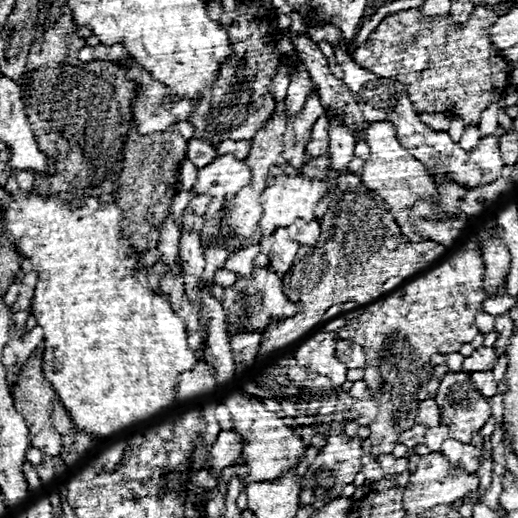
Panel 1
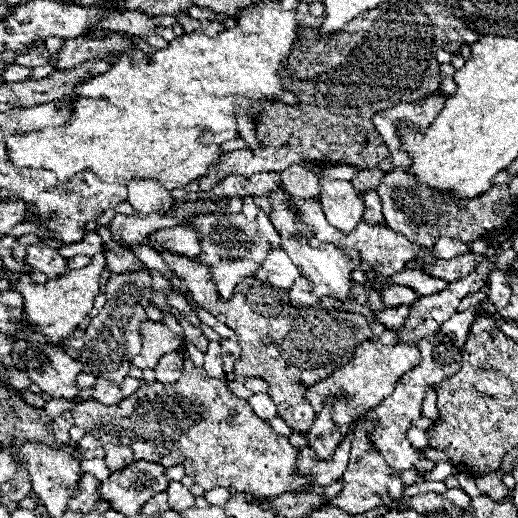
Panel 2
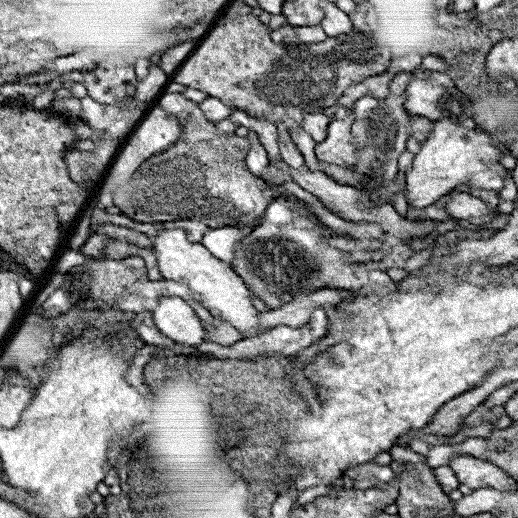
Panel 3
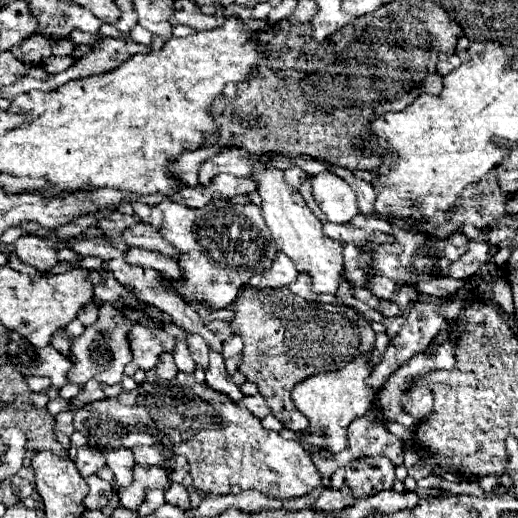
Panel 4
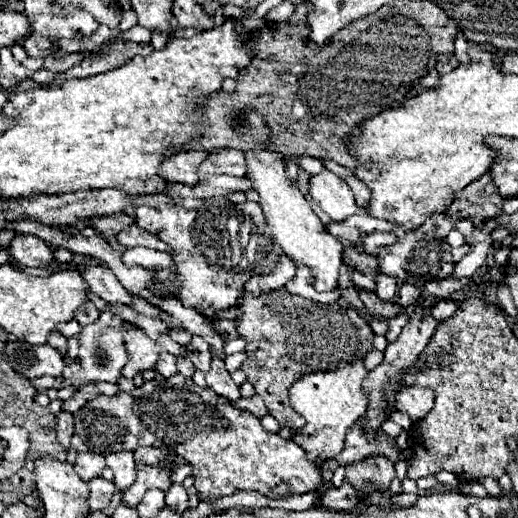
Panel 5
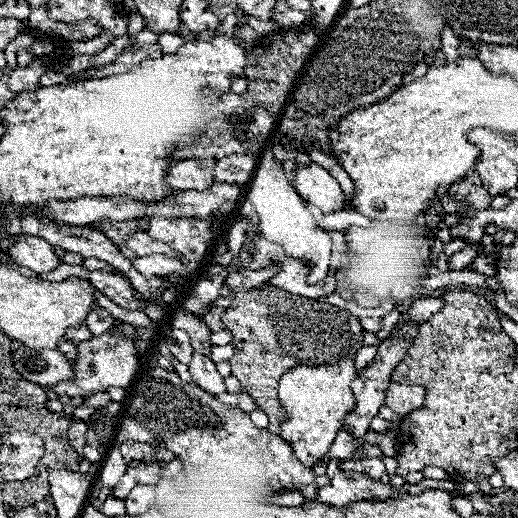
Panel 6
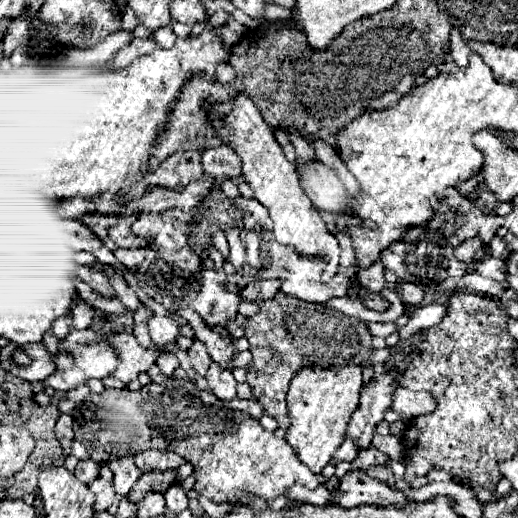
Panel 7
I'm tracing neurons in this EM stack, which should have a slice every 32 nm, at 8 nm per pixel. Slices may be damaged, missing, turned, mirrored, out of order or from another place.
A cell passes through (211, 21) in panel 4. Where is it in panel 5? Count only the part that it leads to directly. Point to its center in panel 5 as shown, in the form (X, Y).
(188, 13)

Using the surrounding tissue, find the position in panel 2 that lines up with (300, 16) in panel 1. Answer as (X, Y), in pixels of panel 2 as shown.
(513, 261)

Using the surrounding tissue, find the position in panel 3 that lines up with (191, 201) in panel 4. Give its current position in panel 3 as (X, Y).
(330, 293)

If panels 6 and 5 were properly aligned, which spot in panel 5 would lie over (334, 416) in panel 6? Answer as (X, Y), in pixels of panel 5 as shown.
(342, 420)

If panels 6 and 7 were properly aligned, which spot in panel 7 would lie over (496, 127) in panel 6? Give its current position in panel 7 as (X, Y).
(505, 131)

